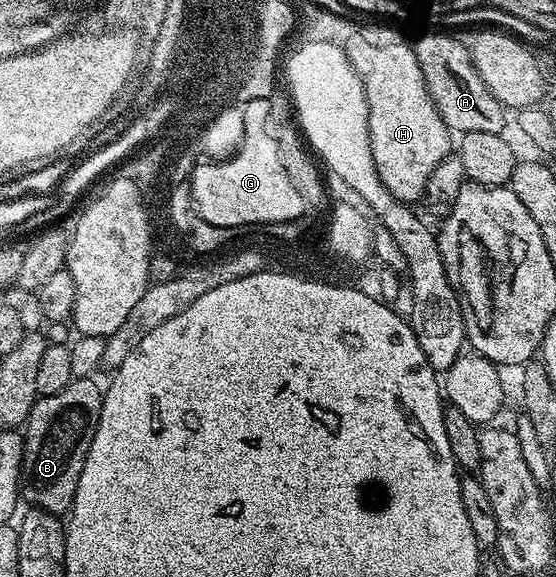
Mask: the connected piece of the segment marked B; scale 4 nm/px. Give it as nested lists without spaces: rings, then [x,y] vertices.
[[[74,378],[61,393],[36,399],[22,432],[23,468],[19,470],[19,490],[24,504],[60,517],[70,512],[77,481],[101,417],[104,388],[95,382],[94,378]]]

